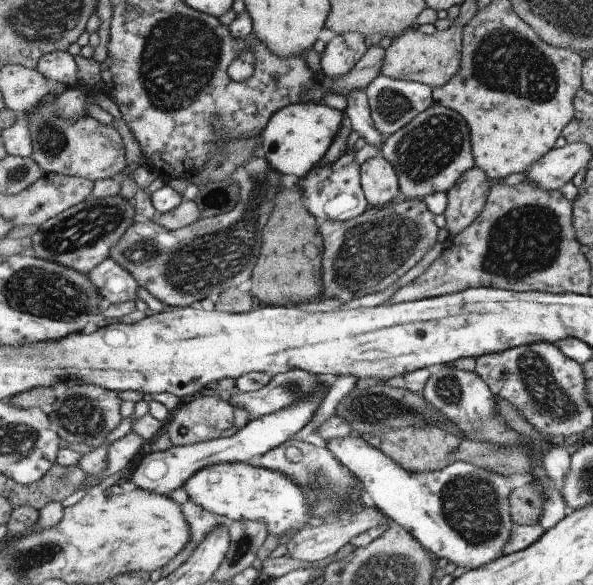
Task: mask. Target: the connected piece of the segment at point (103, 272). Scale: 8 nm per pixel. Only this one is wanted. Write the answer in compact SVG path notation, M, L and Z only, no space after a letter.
M106 259L87 273L107 304L136 301L138 281L114 259Z

